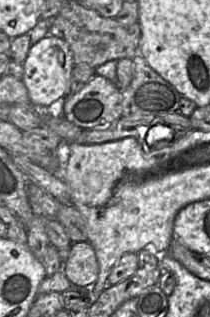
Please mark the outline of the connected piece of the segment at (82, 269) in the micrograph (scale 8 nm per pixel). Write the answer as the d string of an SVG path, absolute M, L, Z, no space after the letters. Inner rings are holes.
M74 242L64 264L64 275L78 287L92 286L98 278L98 262L88 242Z

